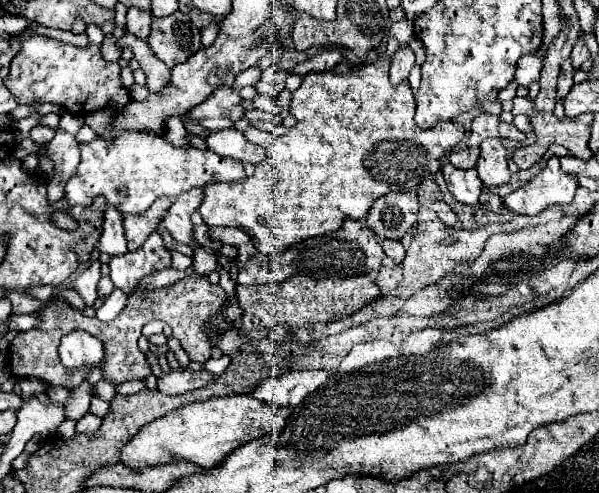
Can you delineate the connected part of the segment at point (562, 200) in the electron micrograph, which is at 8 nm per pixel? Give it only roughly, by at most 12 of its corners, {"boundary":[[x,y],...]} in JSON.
{"boundary":[[551,157],[503,205],[537,215],[549,205],[571,203],[575,175]]}

